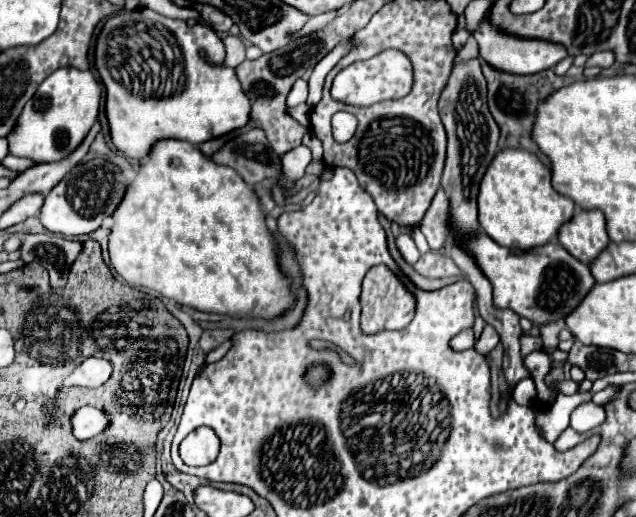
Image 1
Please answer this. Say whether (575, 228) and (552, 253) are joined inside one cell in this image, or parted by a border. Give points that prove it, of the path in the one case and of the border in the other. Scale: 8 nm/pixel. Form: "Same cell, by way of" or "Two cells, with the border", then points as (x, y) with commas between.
Two cells, with the border (556, 241), (562, 244), (562, 247), (572, 257), (590, 266)

